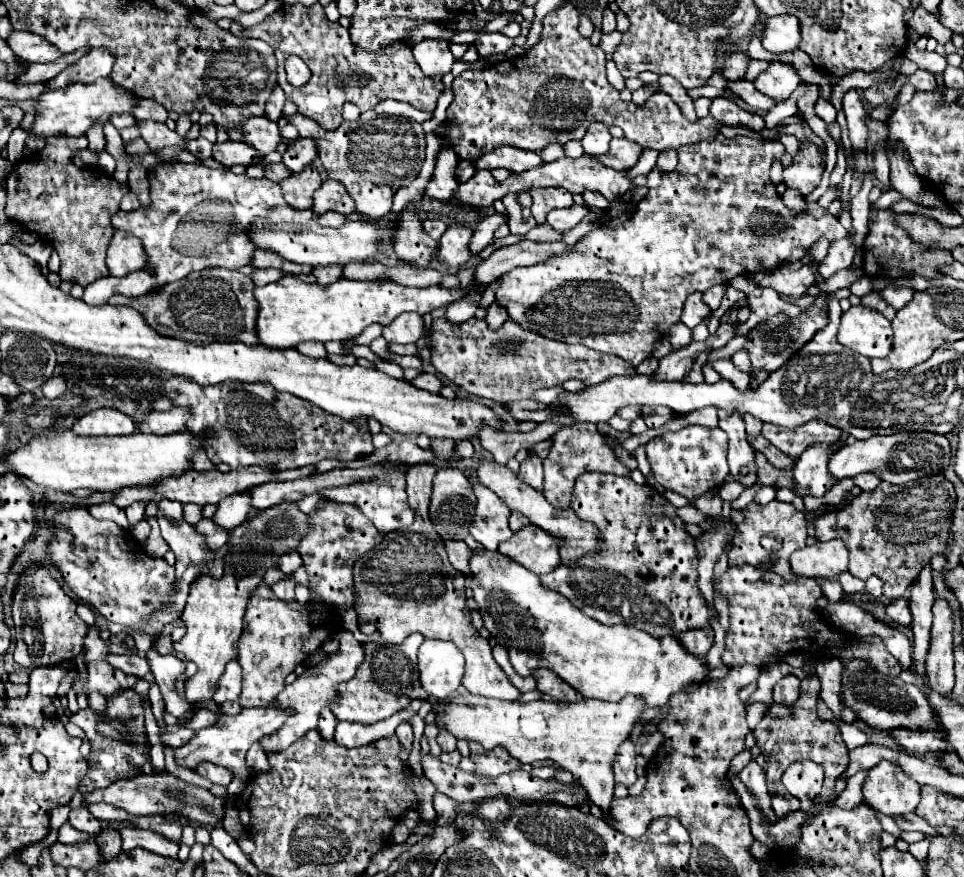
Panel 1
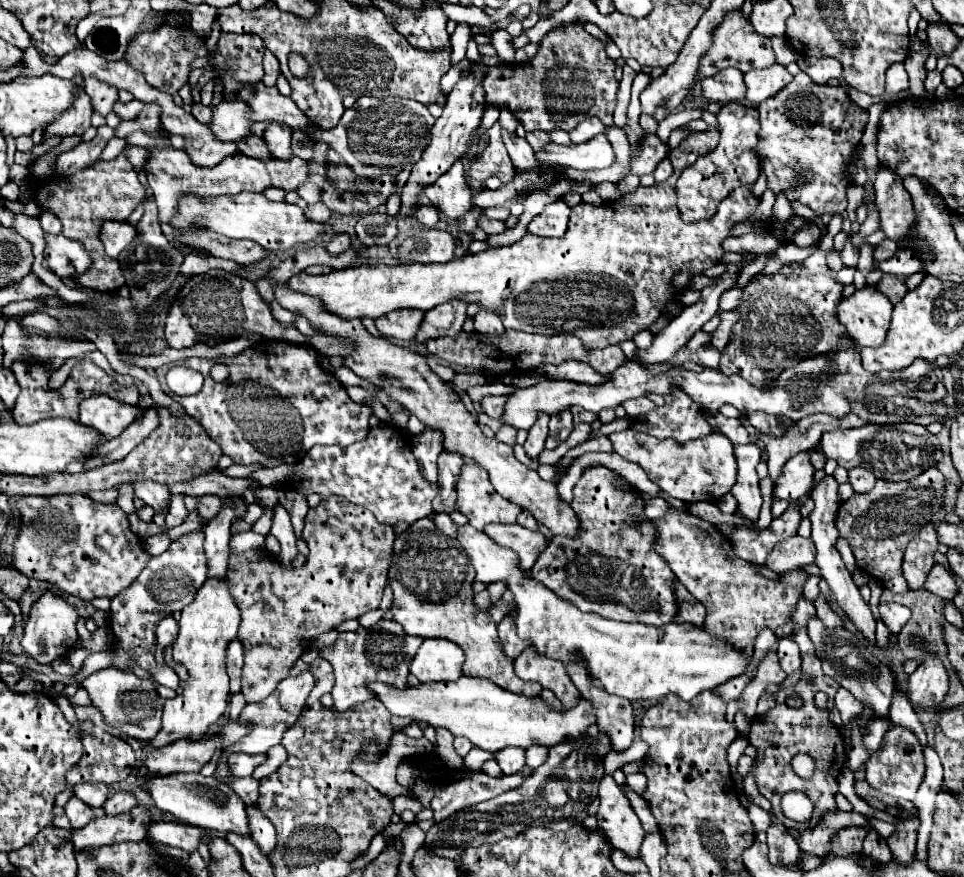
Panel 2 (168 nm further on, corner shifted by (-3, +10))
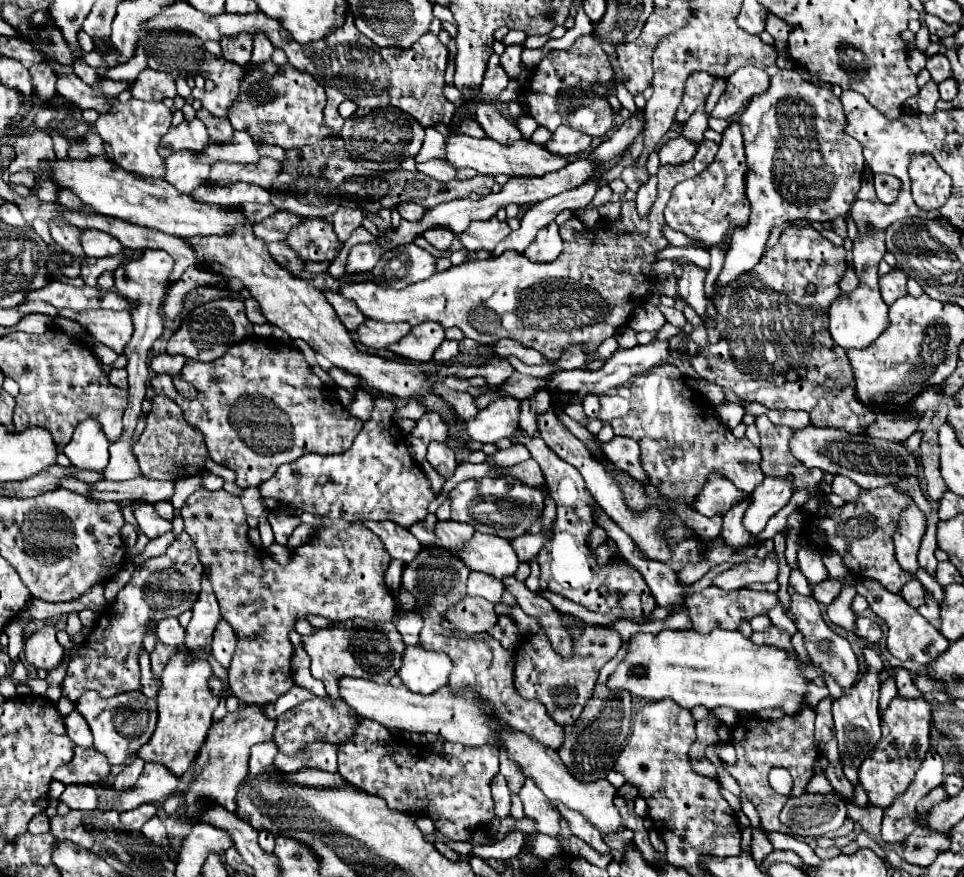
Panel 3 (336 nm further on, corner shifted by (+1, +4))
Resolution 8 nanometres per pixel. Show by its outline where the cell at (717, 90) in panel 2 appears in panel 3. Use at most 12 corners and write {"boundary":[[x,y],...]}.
{"boundary":[[693,73],[687,79],[677,121],[703,107],[715,77]]}

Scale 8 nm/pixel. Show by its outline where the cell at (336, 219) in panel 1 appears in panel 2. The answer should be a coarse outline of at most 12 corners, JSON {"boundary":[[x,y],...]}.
{"boundary":[[319,201],[307,205],[305,215],[325,223],[331,211]]}

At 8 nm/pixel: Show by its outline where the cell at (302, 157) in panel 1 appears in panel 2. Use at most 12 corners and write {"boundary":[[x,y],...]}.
{"boundary":[[271,123],[263,141],[275,159],[287,159],[291,129]]}

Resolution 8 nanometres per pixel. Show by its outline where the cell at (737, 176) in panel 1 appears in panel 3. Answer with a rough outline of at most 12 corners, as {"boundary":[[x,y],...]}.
{"boundary":[[663,211],[571,217],[553,263],[505,251],[403,289],[341,283],[373,321],[439,321],[591,361],[649,295]]}

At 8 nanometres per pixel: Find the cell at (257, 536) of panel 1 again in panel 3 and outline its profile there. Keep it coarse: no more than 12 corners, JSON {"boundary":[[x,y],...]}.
{"boundary":[[177,647],[161,675],[159,721],[139,749],[183,775],[219,697],[207,659]]}

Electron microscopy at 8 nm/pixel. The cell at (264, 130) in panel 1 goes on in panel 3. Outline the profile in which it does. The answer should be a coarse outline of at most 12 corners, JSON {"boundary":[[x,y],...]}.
{"boundary":[[201,119],[171,127],[159,155],[179,149],[203,151],[211,145]]}

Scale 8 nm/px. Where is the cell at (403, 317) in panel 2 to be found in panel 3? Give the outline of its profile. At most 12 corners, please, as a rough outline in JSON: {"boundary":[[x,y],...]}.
{"boundary":[[365,321],[357,337],[369,349],[401,341],[409,323]]}

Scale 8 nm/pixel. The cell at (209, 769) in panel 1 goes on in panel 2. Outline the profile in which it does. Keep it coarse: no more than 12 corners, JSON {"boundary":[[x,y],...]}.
{"boundary":[[229,755],[229,769],[235,777],[253,775],[265,755]]}

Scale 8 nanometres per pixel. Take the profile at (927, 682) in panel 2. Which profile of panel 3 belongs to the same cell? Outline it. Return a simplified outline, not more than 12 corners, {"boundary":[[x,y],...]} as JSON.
{"boundary":[[897,695],[859,767],[887,809],[929,751],[931,703]]}

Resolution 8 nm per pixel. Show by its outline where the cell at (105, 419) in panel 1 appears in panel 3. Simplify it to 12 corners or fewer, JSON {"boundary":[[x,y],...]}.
{"boundary":[[89,417],[61,451],[77,469],[103,471],[109,439]]}

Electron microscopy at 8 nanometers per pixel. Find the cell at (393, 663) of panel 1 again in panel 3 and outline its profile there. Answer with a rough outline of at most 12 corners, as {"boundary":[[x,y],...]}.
{"boundary":[[393,623],[303,637],[327,697],[339,679],[389,683],[405,643]]}

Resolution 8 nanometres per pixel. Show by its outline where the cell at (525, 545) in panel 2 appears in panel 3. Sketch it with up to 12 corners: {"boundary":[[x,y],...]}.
{"boundary":[[475,533],[457,553],[471,571],[513,577],[519,557],[511,541]]}

